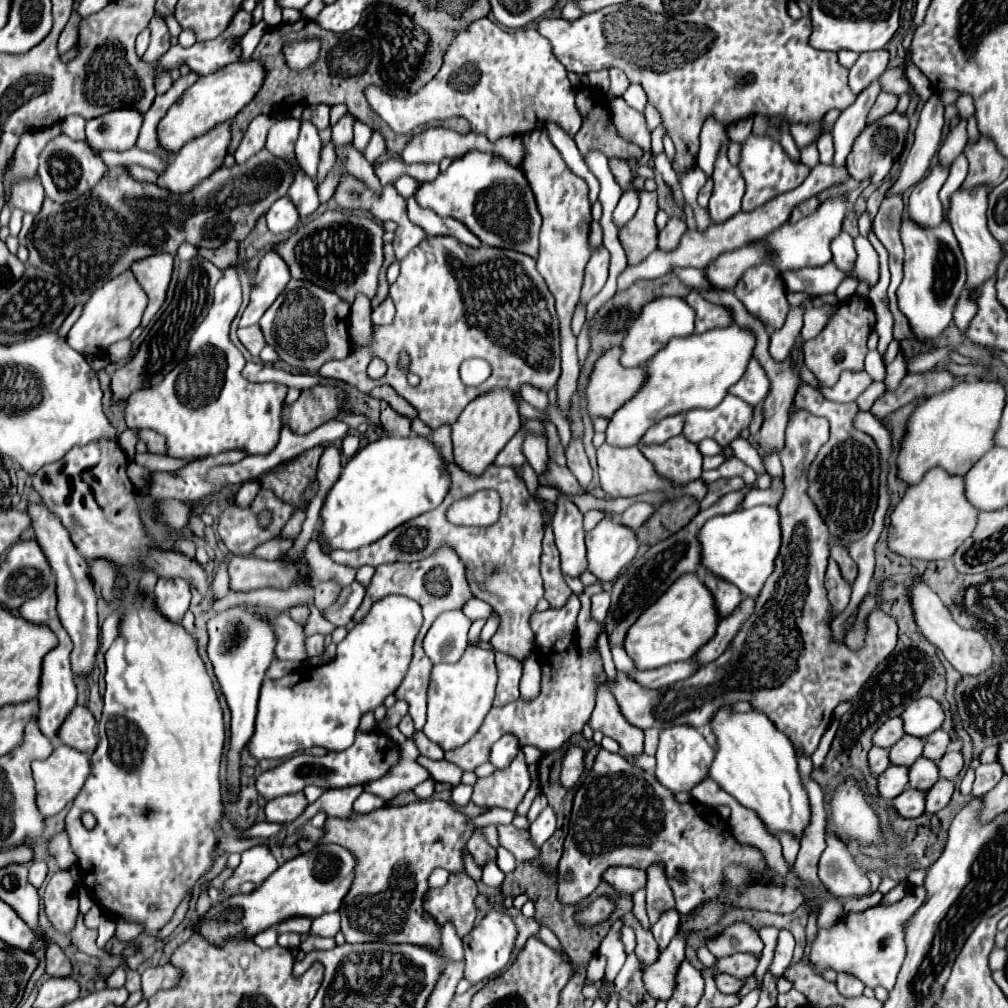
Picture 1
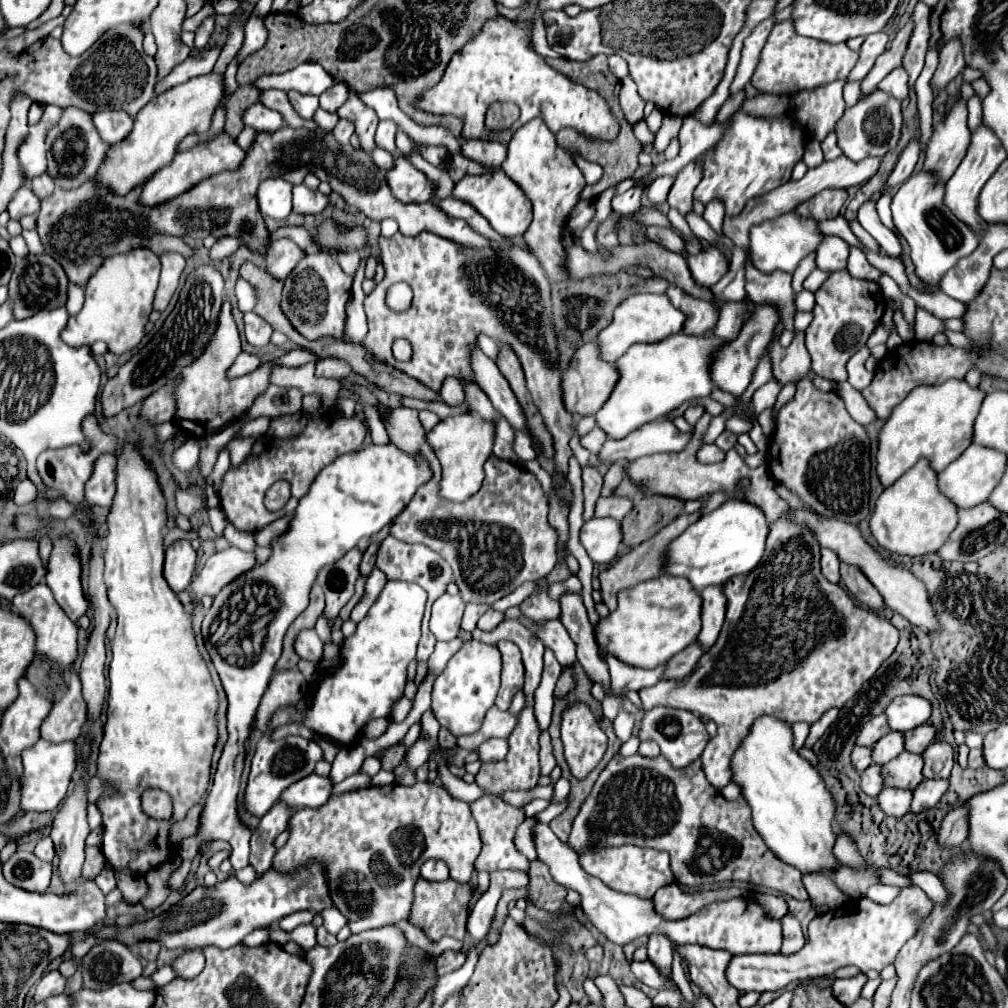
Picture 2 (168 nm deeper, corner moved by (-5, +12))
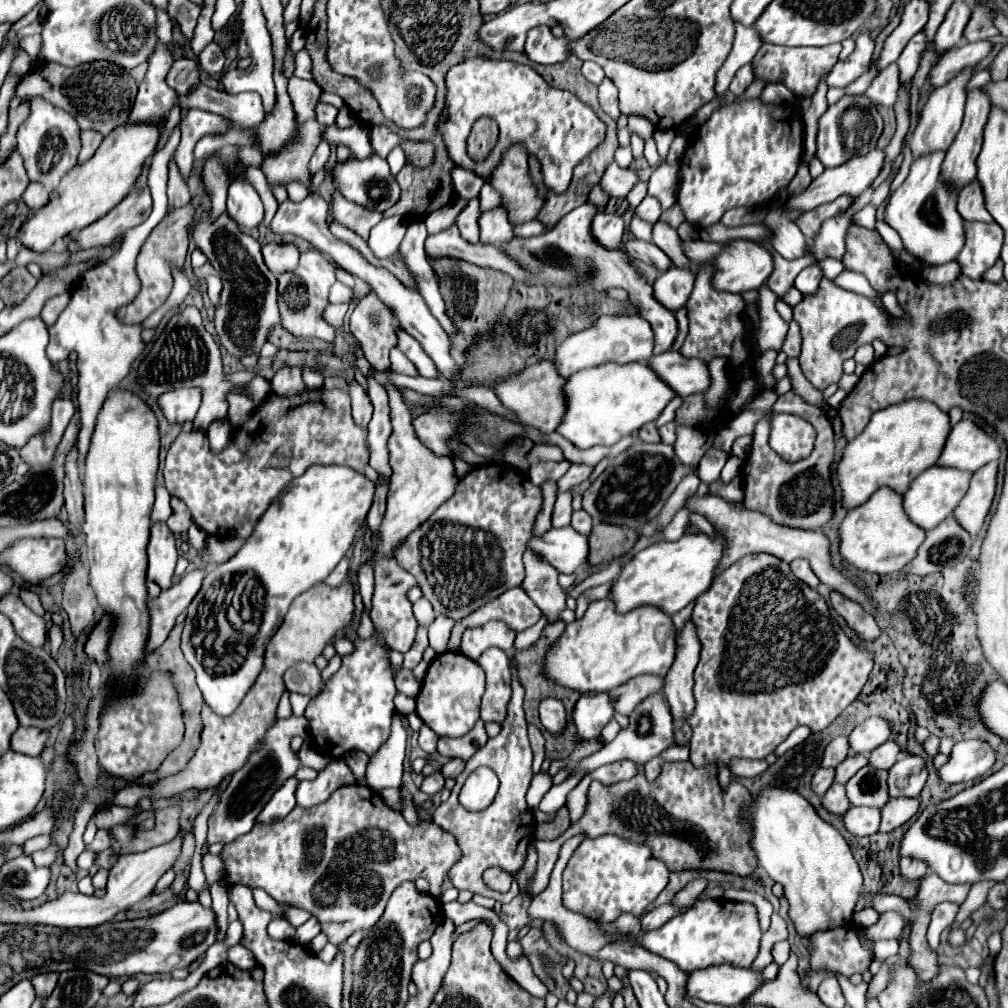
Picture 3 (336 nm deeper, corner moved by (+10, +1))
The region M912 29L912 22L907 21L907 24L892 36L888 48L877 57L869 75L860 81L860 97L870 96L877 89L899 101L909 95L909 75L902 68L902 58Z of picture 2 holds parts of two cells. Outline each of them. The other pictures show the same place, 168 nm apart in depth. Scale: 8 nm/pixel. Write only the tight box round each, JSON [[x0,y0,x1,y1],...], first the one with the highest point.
[[860,21,912,97],[878,67,910,101]]

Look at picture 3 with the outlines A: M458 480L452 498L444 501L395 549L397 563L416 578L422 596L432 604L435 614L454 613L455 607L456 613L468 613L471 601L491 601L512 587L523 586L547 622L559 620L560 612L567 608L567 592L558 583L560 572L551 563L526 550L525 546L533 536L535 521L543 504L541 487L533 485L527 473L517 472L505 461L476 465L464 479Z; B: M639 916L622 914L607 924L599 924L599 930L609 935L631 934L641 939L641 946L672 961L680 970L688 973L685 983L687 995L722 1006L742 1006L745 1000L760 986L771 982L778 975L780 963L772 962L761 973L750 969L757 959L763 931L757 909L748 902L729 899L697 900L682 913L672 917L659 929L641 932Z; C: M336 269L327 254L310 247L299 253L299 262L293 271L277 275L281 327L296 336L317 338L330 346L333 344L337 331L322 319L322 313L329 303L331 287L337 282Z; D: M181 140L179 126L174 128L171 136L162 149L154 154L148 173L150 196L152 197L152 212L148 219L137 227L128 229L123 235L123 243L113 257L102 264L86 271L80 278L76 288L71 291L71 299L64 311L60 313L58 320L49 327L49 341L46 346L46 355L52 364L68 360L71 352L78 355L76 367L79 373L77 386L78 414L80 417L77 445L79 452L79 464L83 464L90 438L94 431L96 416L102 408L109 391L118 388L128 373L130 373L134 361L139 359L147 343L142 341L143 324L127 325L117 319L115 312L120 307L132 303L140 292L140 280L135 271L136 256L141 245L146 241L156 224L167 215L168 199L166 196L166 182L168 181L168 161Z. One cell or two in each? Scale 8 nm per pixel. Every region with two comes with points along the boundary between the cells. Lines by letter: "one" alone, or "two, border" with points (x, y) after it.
A: two, border (525, 549), (522, 553), (524, 578), (521, 585)
B: two, border (748, 968), (725, 963), (698, 968), (688, 973)
C: one
D: one

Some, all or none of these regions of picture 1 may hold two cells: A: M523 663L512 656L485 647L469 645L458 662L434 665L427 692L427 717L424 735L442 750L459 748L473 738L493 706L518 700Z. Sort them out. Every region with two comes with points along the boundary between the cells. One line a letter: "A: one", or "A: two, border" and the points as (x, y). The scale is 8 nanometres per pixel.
A: two, border (495, 653), (496, 685), (492, 700), (494, 705)

